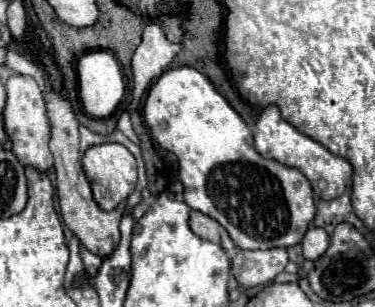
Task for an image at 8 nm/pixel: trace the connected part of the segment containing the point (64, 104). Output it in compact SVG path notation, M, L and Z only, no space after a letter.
M50 84L46 86L46 110L52 126L52 140L50 140L50 152L54 156L54 170L56 170L56 190L58 190L58 202L60 202L60 214L64 224L78 236L82 246L90 250L92 254L100 258L108 258L116 244L120 242L120 218L122 212L116 208L112 212L104 212L92 196L90 182L84 176L82 164L80 164L80 150L78 150L78 120L72 112L70 102L64 94L56 94Z

